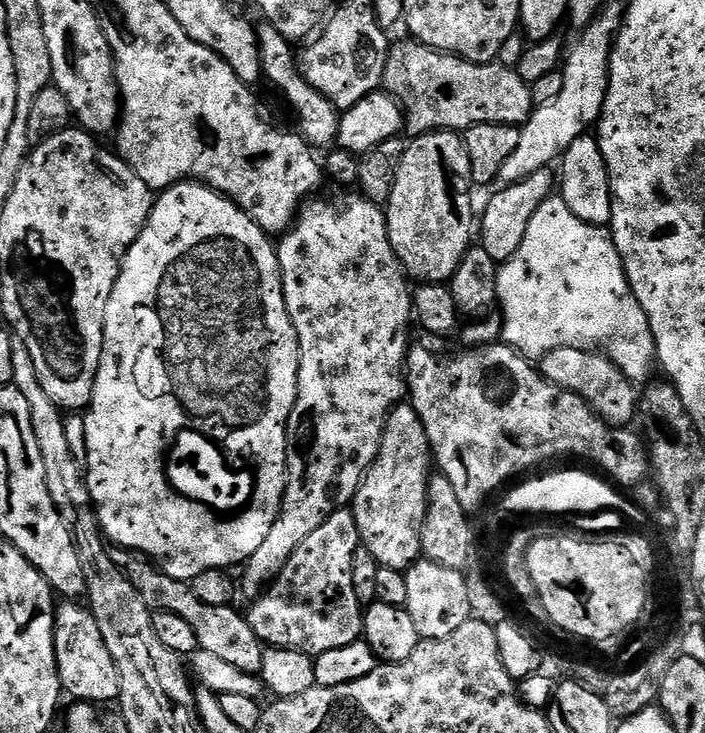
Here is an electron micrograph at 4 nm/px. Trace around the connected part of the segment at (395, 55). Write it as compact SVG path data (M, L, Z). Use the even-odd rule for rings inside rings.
M408 38L405 41L405 44L391 45L382 88L400 104L407 131L412 131L413 137L423 136L425 132L467 130L476 124L523 126L532 117L534 105L531 87L517 74L515 67L508 65L507 68L504 62L475 64L461 56L449 56L436 48L421 44L419 40Z

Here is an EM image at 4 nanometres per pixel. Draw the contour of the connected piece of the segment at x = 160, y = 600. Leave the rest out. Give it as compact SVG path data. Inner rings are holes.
M109 547L109 556L115 566L129 579L135 590L138 590L146 606L152 612L169 612L178 614L190 626L194 626L194 634L198 637L200 651L214 654L214 658L222 658L222 662L230 662L230 666L238 666L238 670L259 674L262 670L262 654L266 645L254 634L247 615L243 611L235 612L232 606L206 606L194 594L191 583L187 580L170 578L153 561L128 548Z

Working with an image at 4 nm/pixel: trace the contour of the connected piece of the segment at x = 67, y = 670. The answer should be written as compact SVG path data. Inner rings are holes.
M60 602L56 605L54 622L54 650L58 662L60 687L76 702L108 706L120 694L118 666L106 648L106 641L98 630L98 623L88 606L80 602Z

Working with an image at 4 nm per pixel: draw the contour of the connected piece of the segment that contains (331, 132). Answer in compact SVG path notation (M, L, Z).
M267 22L257 25L259 38L259 57L262 60L262 68L266 80L270 80L278 89L282 90L291 106L294 108L299 120L298 125L301 135L313 147L329 147L336 141L337 132L340 129L340 112L322 94L319 94L304 78L299 69L296 52L292 50L291 41L280 34L276 27Z

